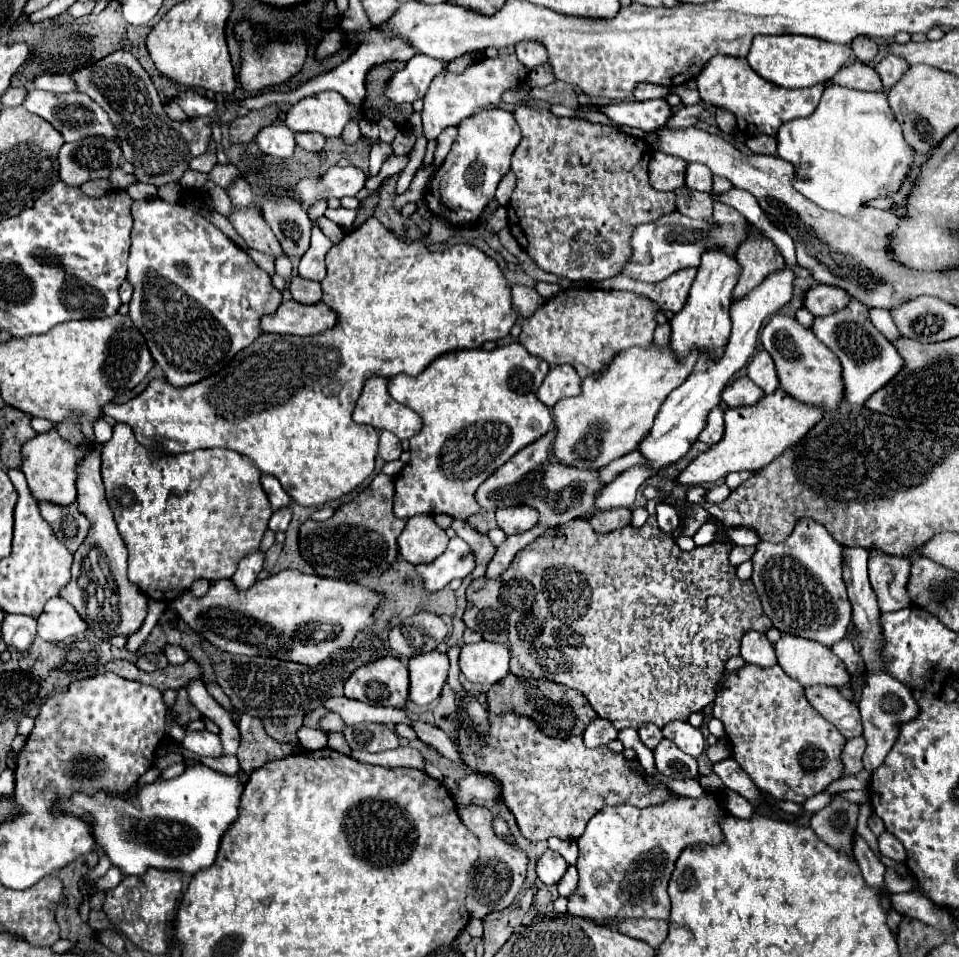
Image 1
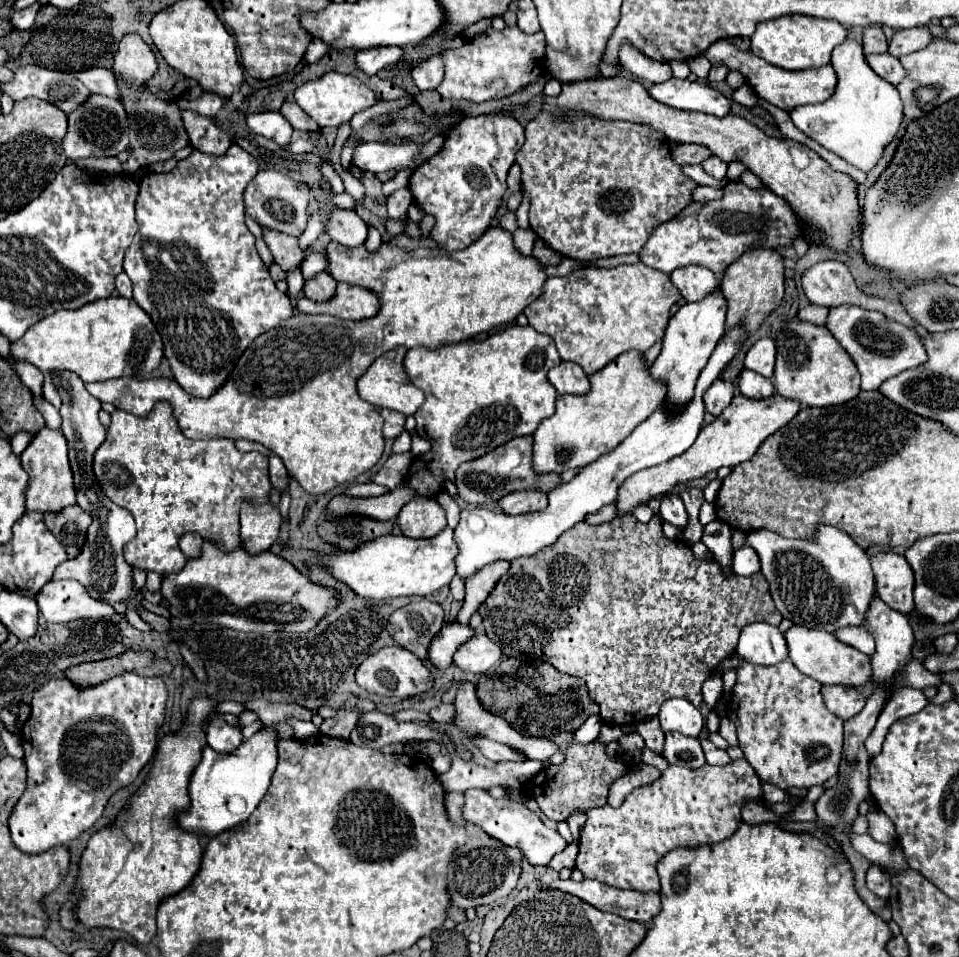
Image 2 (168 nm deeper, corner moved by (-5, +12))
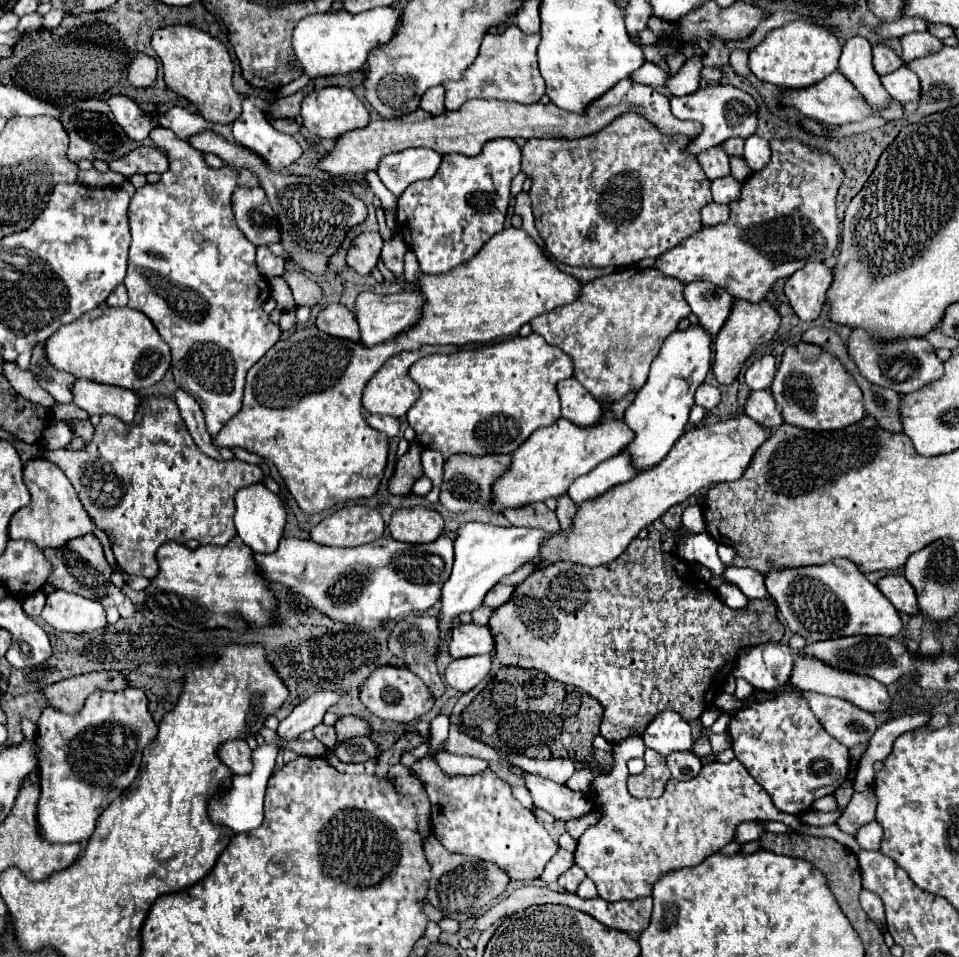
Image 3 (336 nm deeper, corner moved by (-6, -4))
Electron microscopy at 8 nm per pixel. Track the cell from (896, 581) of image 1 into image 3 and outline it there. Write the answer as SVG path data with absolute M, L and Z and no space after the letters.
M900 574L884 576L884 578L878 580L878 588L894 604L894 608L898 612L904 612L904 614L910 614L910 616L920 612L916 592L904 576L900 576Z

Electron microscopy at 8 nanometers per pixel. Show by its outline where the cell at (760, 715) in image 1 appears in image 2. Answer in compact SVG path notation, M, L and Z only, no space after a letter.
M789 658L775 666L743 662L737 670L737 684L727 706L727 718L737 726L739 746L745 754L745 760L755 768L763 782L775 784L781 790L791 786L811 788L837 774L843 746L843 720L825 708L821 698L821 684L799 672Z

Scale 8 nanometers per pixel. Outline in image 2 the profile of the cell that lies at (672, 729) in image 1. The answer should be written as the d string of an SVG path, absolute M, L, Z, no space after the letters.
M683 698L667 700L659 712L659 720L665 732L679 732L693 738L697 738L705 726L701 712Z

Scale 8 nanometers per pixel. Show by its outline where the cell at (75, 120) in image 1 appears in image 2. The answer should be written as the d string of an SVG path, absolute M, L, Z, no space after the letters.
M21 66L15 72L13 82L1 84L1 90L13 100L35 96L61 108L65 114L71 114L83 106L91 96L91 92L83 88L83 84L71 74L43 66Z

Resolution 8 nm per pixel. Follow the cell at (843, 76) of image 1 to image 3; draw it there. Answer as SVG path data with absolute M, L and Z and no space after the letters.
M902 66L896 72L880 76L880 80L882 80L882 86L886 88L886 92L892 98L900 100L902 104L920 100L920 80L910 68Z

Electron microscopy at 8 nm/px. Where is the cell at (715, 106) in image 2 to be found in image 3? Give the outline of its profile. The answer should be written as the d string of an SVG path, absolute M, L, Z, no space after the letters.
M714 84L714 86L706 86L696 90L694 94L682 96L682 98L672 98L670 100L672 106L672 114L680 120L696 120L702 124L702 134L698 136L698 140L692 144L692 154L700 154L706 148L712 146L720 146L722 142L726 142L728 138L748 138L756 132L758 126L758 102L744 90L738 90L734 86L722 86L722 84Z

